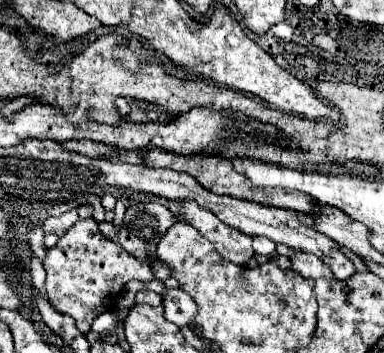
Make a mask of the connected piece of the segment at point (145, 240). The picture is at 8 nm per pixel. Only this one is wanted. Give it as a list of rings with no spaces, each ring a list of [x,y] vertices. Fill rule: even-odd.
[[[146,201],[146,203],[132,203],[132,205],[126,209],[126,215],[124,215],[124,223],[122,223],[122,225],[116,227],[114,223],[102,221],[102,223],[100,223],[100,229],[102,229],[104,237],[110,237],[112,241],[122,243],[122,247],[124,247],[130,255],[134,255],[134,257],[140,259],[142,263],[148,263],[148,265],[152,267],[154,277],[164,283],[166,279],[172,277],[172,269],[170,269],[162,259],[158,259],[158,257],[156,257],[156,259],[150,259],[148,253],[156,253],[158,241],[160,241],[162,235],[168,231],[168,227],[174,225],[174,223],[176,223],[176,215],[174,215],[168,207],[164,207],[164,205],[156,203],[156,201]]]

